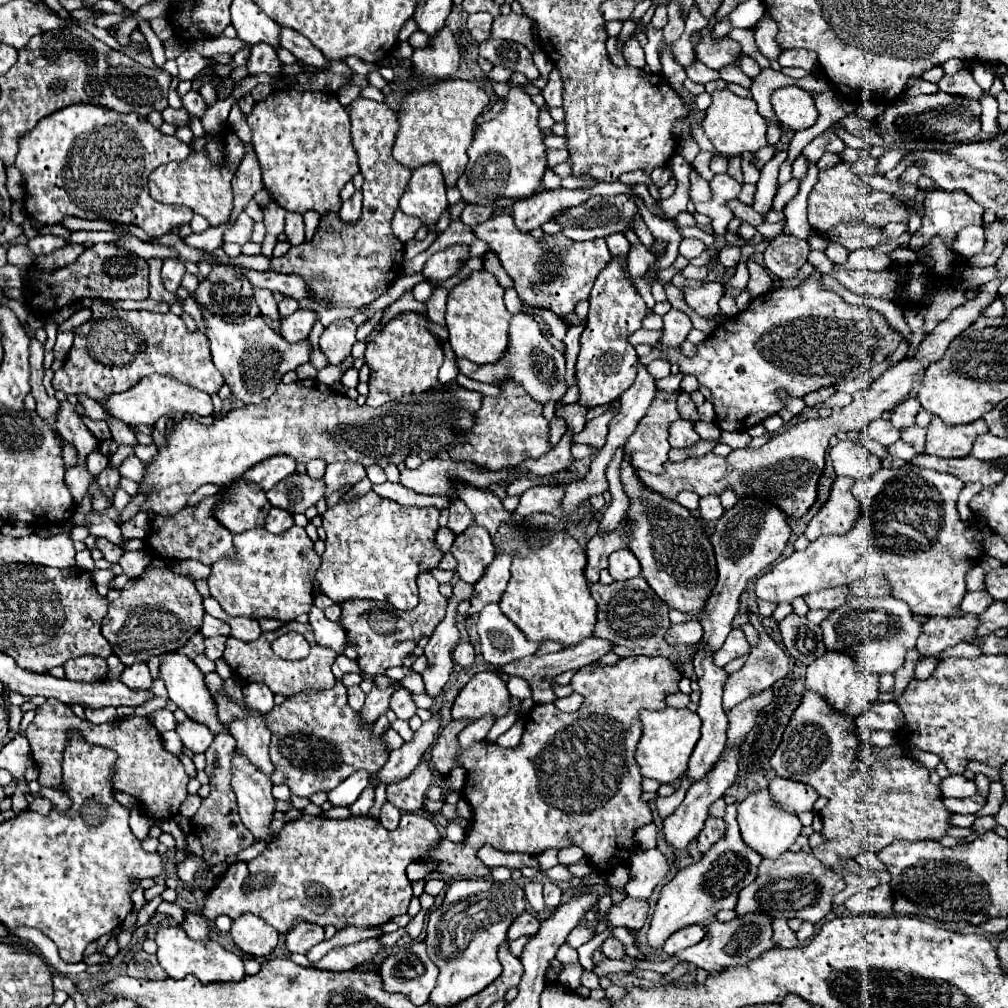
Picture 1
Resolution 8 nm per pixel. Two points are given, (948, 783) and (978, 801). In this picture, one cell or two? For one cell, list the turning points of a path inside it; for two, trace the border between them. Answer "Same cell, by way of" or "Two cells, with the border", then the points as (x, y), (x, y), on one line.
Two cells, with the border (943, 798), (967, 798), (979, 795)

